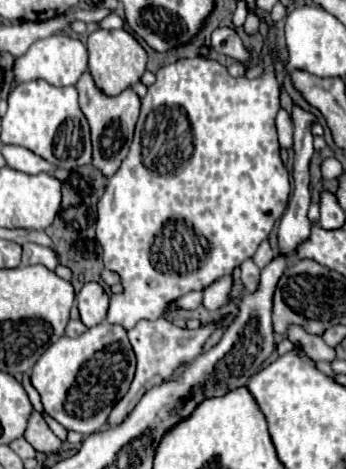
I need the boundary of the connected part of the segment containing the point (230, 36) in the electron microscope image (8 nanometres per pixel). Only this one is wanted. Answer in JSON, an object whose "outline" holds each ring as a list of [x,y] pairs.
{"outline":[[[221,27],[217,31],[213,31],[211,35],[211,47],[227,57],[233,57],[241,63],[249,63],[253,59],[251,51],[241,43],[239,35],[235,33],[235,29],[227,29],[227,27]]]}

